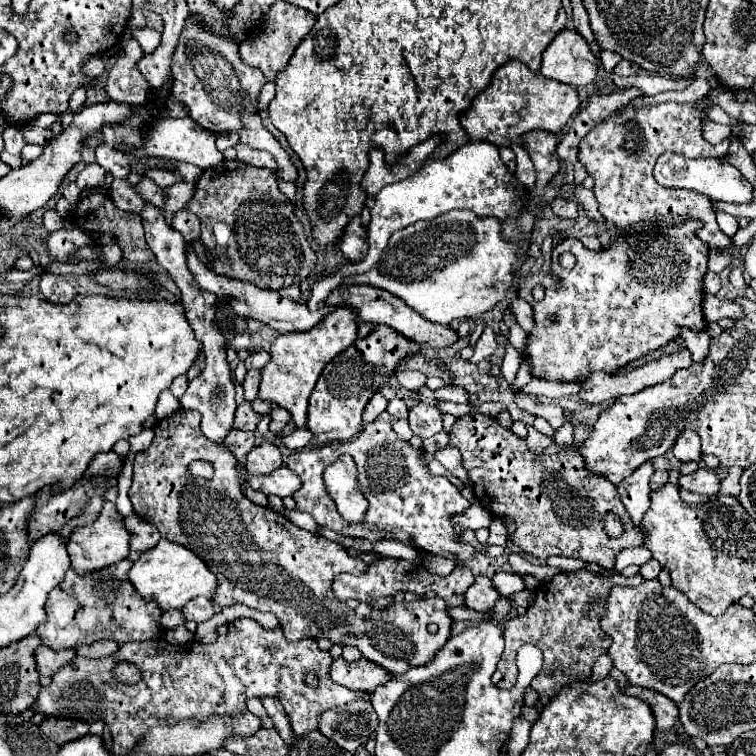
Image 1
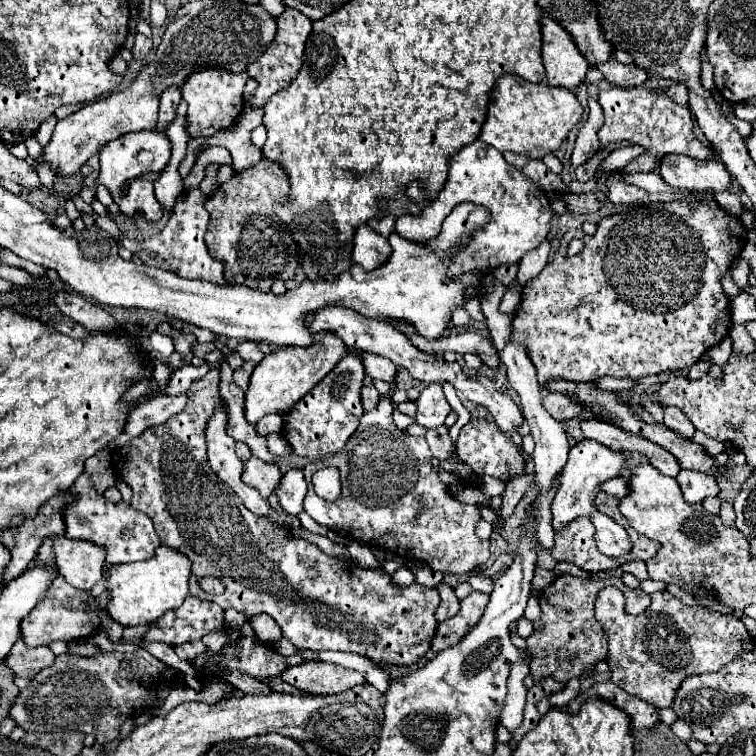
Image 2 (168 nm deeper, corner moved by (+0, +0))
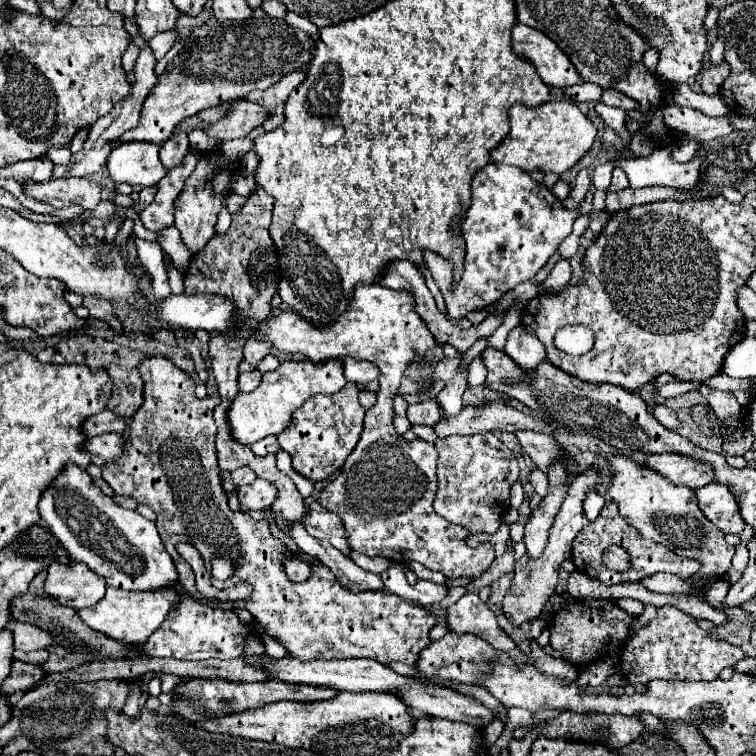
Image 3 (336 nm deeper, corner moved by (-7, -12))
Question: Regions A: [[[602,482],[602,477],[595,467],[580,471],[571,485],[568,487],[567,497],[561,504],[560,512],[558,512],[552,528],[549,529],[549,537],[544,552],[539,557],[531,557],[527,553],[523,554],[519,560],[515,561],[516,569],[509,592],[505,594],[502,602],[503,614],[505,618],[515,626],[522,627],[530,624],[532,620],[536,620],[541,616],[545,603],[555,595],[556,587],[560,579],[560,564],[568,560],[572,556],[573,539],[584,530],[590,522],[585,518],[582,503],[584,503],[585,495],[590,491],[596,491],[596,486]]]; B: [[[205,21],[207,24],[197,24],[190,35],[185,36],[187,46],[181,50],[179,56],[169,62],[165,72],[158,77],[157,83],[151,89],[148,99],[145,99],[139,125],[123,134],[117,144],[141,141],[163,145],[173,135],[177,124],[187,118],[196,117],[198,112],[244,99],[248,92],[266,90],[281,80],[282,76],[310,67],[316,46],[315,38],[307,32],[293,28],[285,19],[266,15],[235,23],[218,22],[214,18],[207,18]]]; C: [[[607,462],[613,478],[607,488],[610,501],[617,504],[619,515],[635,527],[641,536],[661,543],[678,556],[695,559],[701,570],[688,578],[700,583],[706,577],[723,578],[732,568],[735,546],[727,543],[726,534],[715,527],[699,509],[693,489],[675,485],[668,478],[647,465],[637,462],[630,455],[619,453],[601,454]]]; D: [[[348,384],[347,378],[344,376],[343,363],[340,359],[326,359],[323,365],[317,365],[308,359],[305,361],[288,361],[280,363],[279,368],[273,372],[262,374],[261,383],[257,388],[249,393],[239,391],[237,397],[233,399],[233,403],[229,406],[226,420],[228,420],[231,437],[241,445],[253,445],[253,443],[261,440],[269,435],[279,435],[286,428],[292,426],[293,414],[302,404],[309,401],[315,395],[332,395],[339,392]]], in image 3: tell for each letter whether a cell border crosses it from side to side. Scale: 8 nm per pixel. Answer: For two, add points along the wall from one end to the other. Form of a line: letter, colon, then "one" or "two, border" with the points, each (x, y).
A: one
B: one
C: one
D: one

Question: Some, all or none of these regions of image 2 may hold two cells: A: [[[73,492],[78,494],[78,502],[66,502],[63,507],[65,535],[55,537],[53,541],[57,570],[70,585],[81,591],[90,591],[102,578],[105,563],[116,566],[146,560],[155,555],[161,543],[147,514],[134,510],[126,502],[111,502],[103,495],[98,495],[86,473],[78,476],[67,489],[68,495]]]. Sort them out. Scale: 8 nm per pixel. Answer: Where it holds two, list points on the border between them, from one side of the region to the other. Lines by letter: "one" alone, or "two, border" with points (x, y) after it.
A: two, border (65, 535), (71, 538), (88, 539), (91, 542), (97, 543), (106, 553), (106, 562)

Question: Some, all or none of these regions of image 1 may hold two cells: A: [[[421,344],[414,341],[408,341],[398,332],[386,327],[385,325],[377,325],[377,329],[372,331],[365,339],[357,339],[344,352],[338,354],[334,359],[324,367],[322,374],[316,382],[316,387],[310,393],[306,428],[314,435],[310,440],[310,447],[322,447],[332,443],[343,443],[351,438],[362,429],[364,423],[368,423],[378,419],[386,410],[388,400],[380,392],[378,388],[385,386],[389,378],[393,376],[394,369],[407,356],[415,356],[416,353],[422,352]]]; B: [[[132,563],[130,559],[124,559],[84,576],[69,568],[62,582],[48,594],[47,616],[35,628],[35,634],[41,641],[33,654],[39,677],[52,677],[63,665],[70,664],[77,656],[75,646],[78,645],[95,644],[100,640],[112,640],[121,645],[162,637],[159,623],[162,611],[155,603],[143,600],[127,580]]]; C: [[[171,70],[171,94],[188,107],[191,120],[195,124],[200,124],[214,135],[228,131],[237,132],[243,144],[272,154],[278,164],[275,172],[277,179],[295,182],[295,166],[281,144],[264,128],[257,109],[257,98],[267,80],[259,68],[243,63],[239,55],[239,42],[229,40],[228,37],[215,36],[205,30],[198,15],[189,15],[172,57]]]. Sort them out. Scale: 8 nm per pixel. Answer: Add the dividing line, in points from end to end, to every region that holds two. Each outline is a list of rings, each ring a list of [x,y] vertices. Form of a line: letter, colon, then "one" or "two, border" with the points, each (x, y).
A: two, border (377, 391), (364, 405), (361, 416), (363, 423)
B: two, border (41, 643), (54, 650), (62, 648), (74, 649)
C: one

